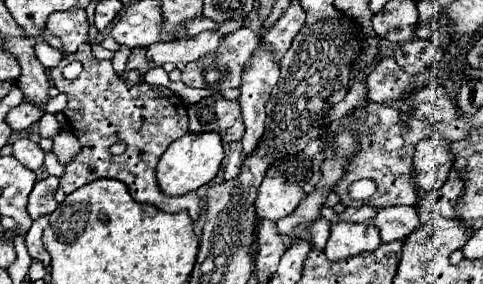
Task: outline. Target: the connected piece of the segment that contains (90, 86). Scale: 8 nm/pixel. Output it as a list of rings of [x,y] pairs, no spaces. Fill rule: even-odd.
[[[81,44],[75,54],[65,54],[59,66],[49,72],[49,76],[53,86],[59,92],[67,94],[65,118],[71,132],[81,142],[81,154],[65,166],[65,176],[61,178],[55,200],[63,202],[71,192],[93,180],[113,178],[129,188],[135,202],[155,204],[155,208],[163,212],[187,210],[191,220],[197,222],[201,212],[201,198],[195,192],[193,196],[163,196],[155,178],[155,166],[165,148],[189,132],[189,118],[181,98],[177,98],[165,86],[153,86],[145,82],[137,84],[135,88],[127,88],[127,84],[123,84],[123,80],[113,72],[111,62],[97,60],[89,44]],[[73,60],[81,62],[83,70],[75,80],[67,80],[61,70]],[[119,140],[127,142],[127,150],[121,156],[113,156],[109,152],[109,146]]]

